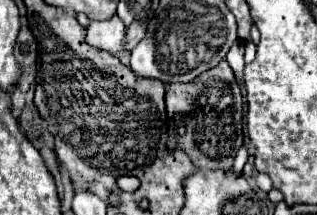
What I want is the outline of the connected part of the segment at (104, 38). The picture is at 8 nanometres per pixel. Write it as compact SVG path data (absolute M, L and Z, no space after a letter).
M118 16L106 20L94 20L86 28L86 42L114 56L120 56L124 52L126 44L124 40L126 40L126 26Z

